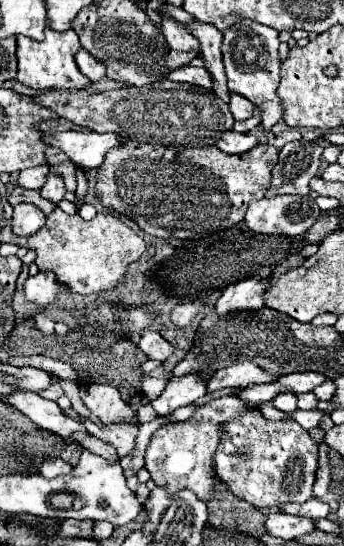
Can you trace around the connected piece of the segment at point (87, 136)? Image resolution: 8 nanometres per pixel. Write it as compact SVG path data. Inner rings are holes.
M70 130L70 132L56 132L56 134L46 132L44 142L60 148L80 168L98 168L106 152L120 144L120 138L114 134Z

